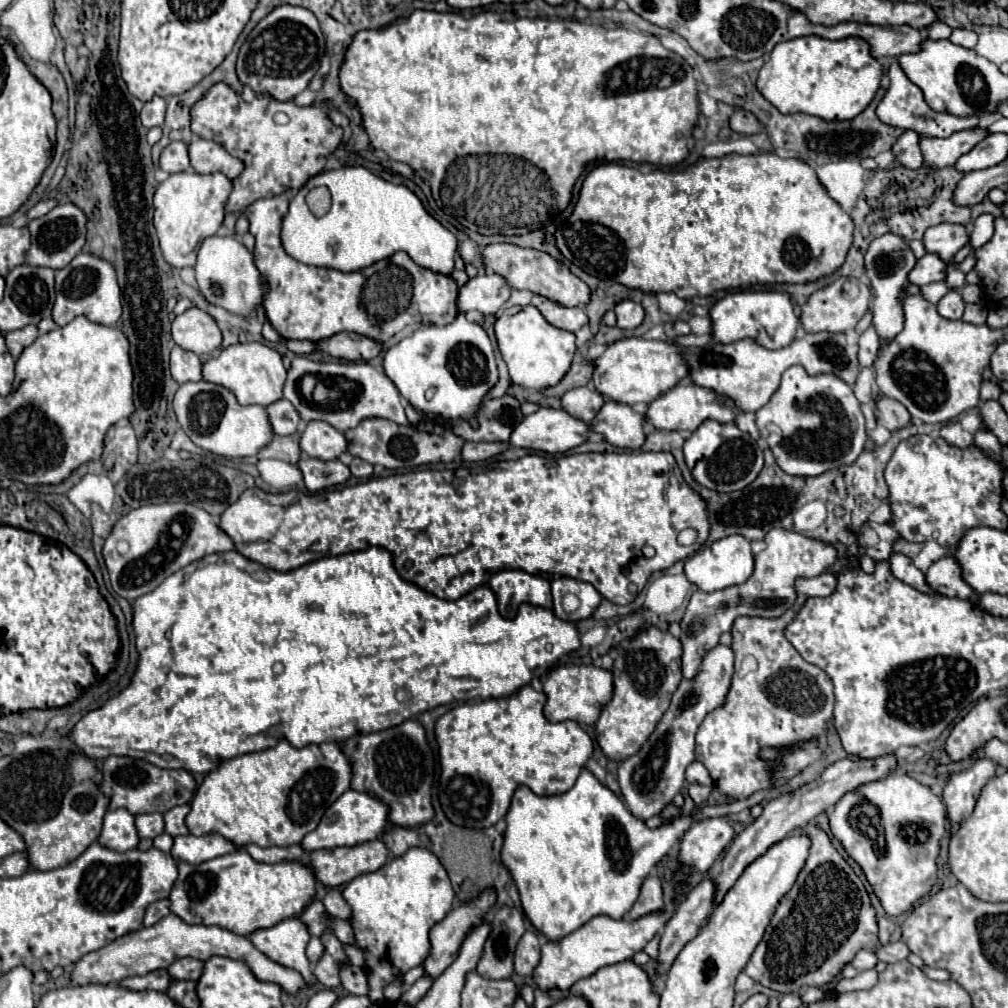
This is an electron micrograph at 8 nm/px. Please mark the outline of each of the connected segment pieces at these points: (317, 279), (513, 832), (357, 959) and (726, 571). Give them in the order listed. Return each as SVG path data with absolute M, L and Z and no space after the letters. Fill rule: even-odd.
M283 192L269 198L269 202L249 204L243 212L251 224L249 232L257 240L255 264L261 272L263 284L269 286L263 294L263 308L267 320L281 334L281 338L315 342L347 330L385 344L409 324L445 326L455 320L459 314L459 288L455 280L417 266L405 252L395 252L387 260L349 274L333 268L307 266L291 258L281 244L281 220L287 214L291 198L291 192Z
M581 768L575 786L563 794L537 796L527 786L519 786L515 790L511 806L505 816L507 828L503 832L501 860L521 894L521 906L527 918L549 940L559 940L565 934L571 934L573 930L581 928L593 916L607 914L615 920L623 918L623 914L637 900L639 888L647 878L649 870L679 842L679 838L691 826L693 820L709 816L727 816L731 812L741 812L745 808L749 808L745 800L721 806L703 806L701 810L693 812L693 816L665 820L663 826L649 828L643 820L635 818L625 808L623 800L615 792L601 784L587 768Z
M343 944L343 950L345 950L345 954L347 954L347 958L349 958L349 962L351 962L353 966L363 966L363 964L365 964L363 952L361 952L359 948L355 948L355 946L351 946L351 944Z
M727 536L723 540L717 540L711 546L697 550L691 558L687 558L683 572L687 580L691 580L691 584L695 584L703 592L715 592L727 586L743 584L743 580L747 580L753 572L751 544L743 536Z

